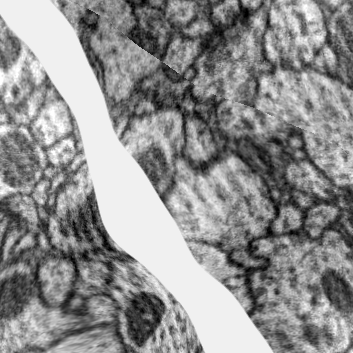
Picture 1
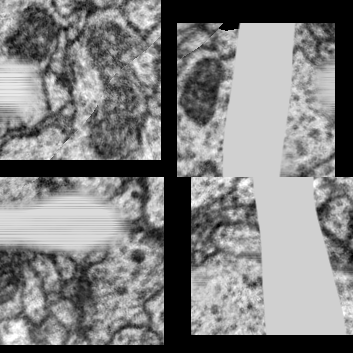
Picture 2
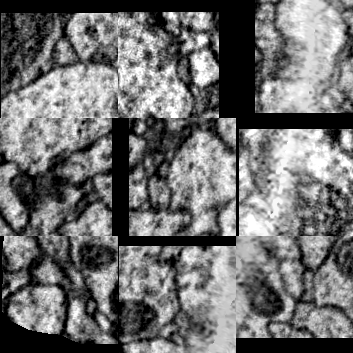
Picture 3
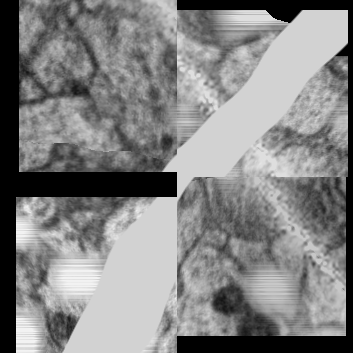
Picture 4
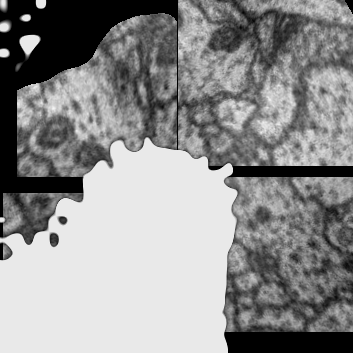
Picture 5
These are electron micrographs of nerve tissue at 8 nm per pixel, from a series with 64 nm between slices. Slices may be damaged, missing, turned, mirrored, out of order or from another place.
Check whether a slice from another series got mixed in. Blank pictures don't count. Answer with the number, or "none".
none

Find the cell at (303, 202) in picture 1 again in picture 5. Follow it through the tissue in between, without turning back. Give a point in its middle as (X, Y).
(220, 142)

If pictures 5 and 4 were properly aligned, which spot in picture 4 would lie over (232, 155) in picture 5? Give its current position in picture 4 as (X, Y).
(86, 202)

